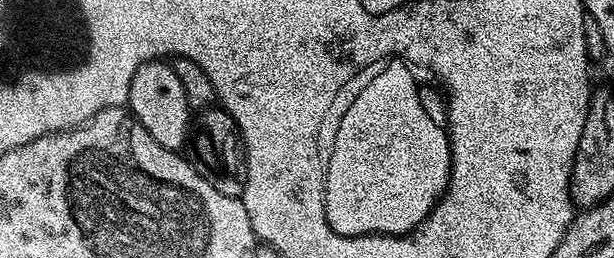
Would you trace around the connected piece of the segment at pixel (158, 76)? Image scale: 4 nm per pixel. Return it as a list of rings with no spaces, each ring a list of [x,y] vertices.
[[[159,60],[140,65],[131,79],[127,108],[143,127],[147,127],[147,135],[164,149],[180,150],[186,144],[191,133],[191,110],[187,95],[183,95],[183,83],[179,83],[179,75],[175,75],[172,64]]]

